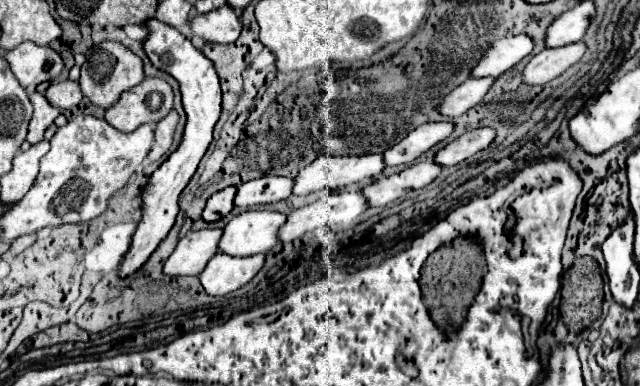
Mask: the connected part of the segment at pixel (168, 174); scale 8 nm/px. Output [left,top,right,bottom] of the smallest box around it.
[118,18,222,278]

